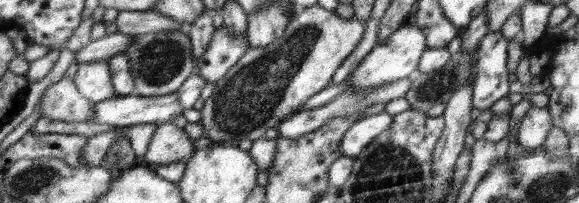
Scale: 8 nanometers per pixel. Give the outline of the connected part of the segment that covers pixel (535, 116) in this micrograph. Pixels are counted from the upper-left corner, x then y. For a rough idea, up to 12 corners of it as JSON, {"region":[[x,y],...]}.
{"region":[[549,106],[521,120],[518,148],[536,151],[554,127]]}

